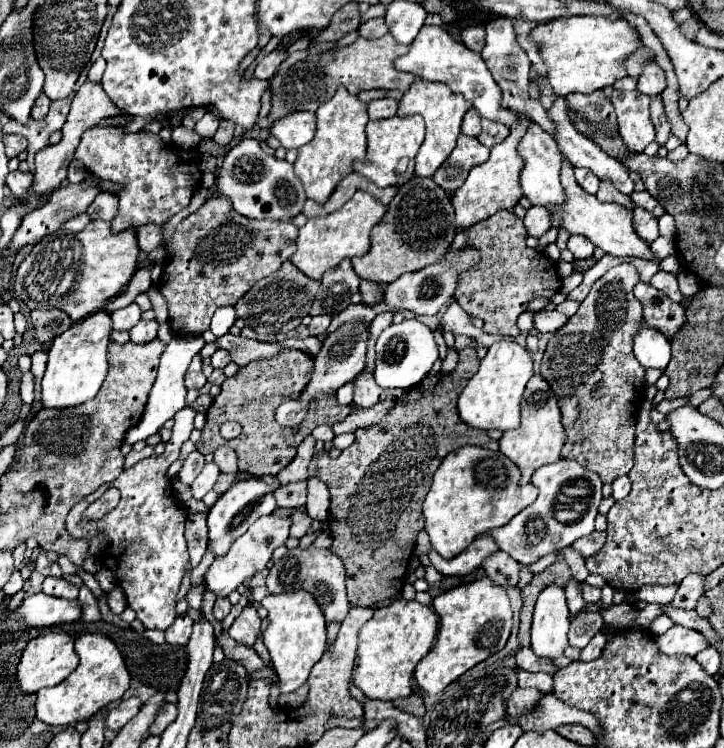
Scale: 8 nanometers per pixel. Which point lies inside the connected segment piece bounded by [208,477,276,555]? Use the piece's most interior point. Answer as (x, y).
(245, 501)

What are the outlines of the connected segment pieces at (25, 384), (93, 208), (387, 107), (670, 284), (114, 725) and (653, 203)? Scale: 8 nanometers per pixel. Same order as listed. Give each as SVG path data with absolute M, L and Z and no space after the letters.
M26 371L22 375L22 389L20 389L20 397L24 403L32 403L34 401L34 375L32 371Z
M98 193L94 201L88 207L88 215L92 219L104 219L104 221L112 221L114 215L116 215L116 205L118 205L118 199L112 195L112 193Z
M376 99L368 105L368 115L370 119L386 119L386 117L394 117L396 109L398 109L396 99Z
M658 271L654 277L652 277L652 281L650 281L650 285L652 287L656 287L656 289L660 289L660 291L664 291L672 301L682 301L682 293L680 293L680 289L678 289L678 283L676 283L676 277L672 275L672 273L668 273L668 271Z
M130 697L126 701L122 701L116 709L112 709L106 717L106 729L112 729L112 731L120 731L124 727L124 723L128 723L140 709L140 701L136 697Z
M642 191L642 193L632 193L630 195L630 199L634 201L634 205L636 207L642 207L642 209L646 209L648 213L652 213L654 217L660 217L660 215L664 215L664 209L662 209L662 205L652 197L652 195L648 195L646 191Z

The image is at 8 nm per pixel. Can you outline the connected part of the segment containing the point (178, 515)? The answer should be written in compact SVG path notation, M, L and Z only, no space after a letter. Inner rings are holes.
M184 407L174 415L172 439L166 443L166 451L162 455L150 455L138 461L134 467L124 469L118 479L108 485L102 485L98 491L76 503L66 519L66 529L74 539L92 541L98 535L108 539L106 549L102 551L104 566L114 573L118 587L124 591L128 599L128 607L136 611L136 617L144 623L146 629L168 629L176 619L176 593L184 573L190 567L186 539L184 539L184 523L188 519L186 509L172 493L172 483L168 477L168 467L178 459L180 447L188 441L190 431L194 429L194 415L190 407ZM108 487L116 487L120 491L120 503L100 521L84 521L82 513L100 497Z

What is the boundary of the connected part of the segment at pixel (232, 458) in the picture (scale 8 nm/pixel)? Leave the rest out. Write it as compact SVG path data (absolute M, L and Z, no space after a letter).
M218 447L218 451L214 451L214 461L222 473L238 471L236 455L234 455L234 449L230 449L230 447Z

